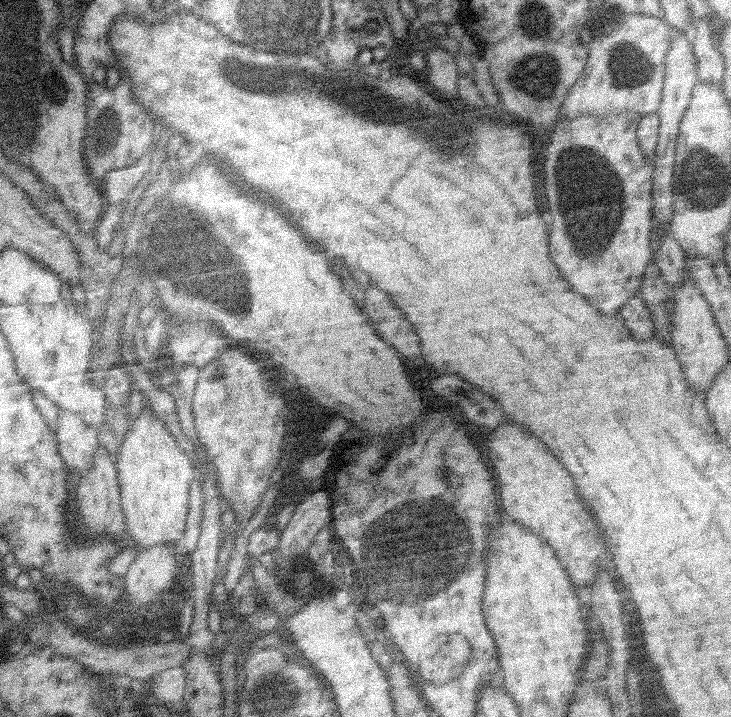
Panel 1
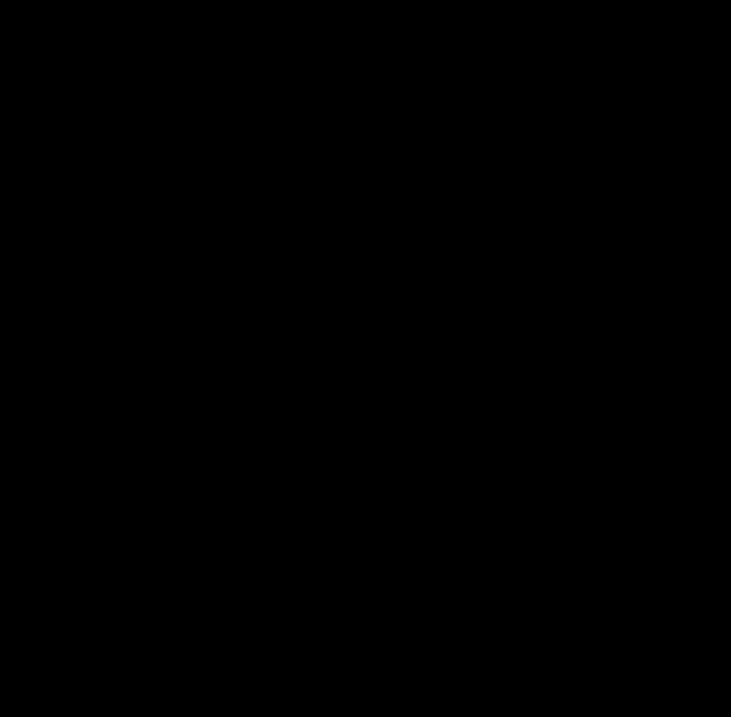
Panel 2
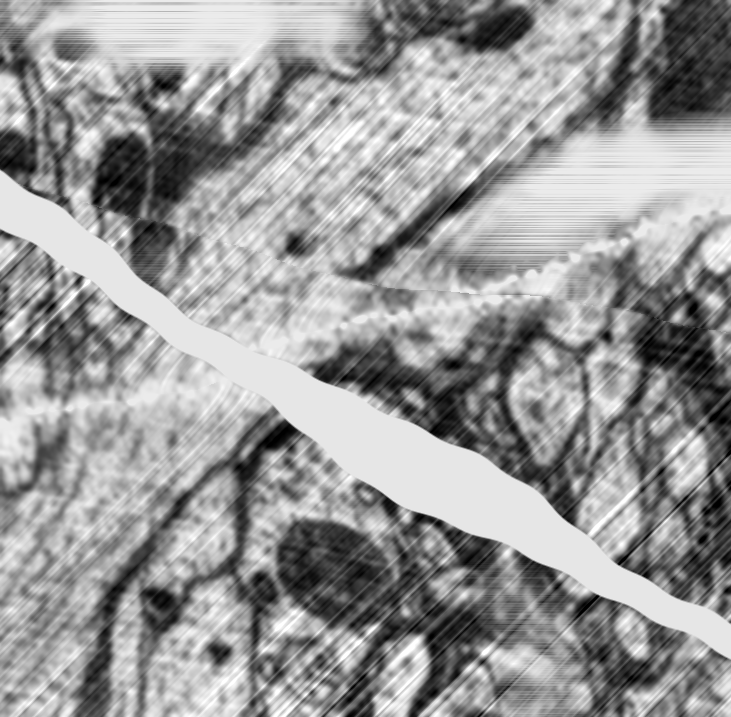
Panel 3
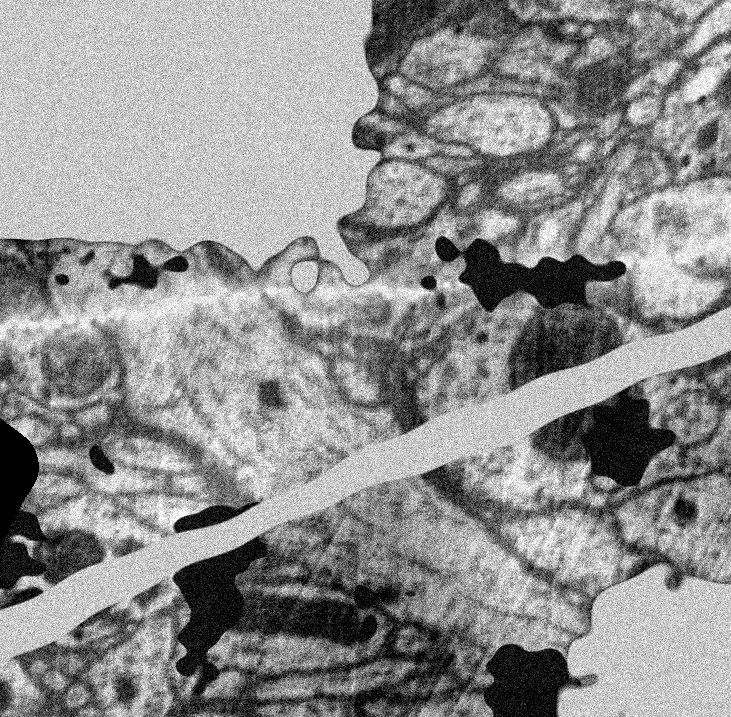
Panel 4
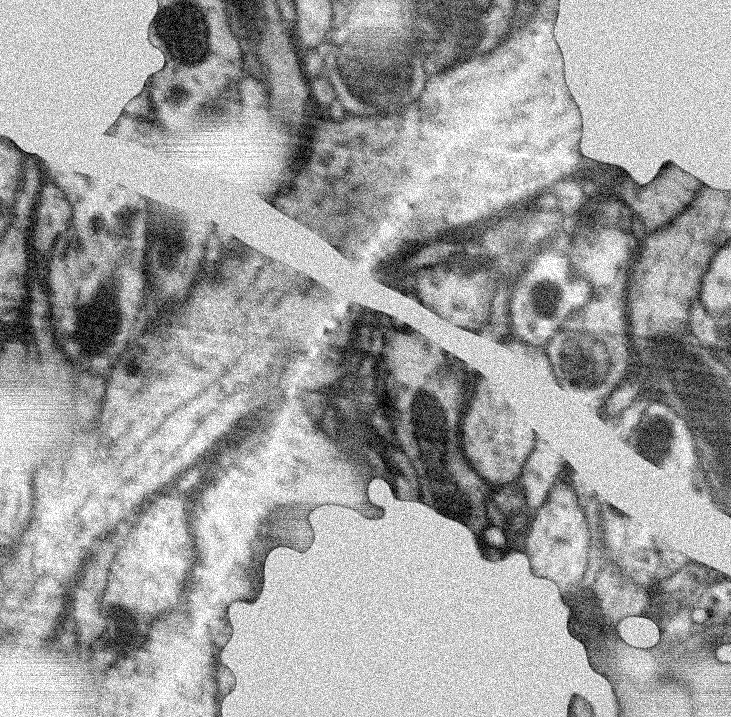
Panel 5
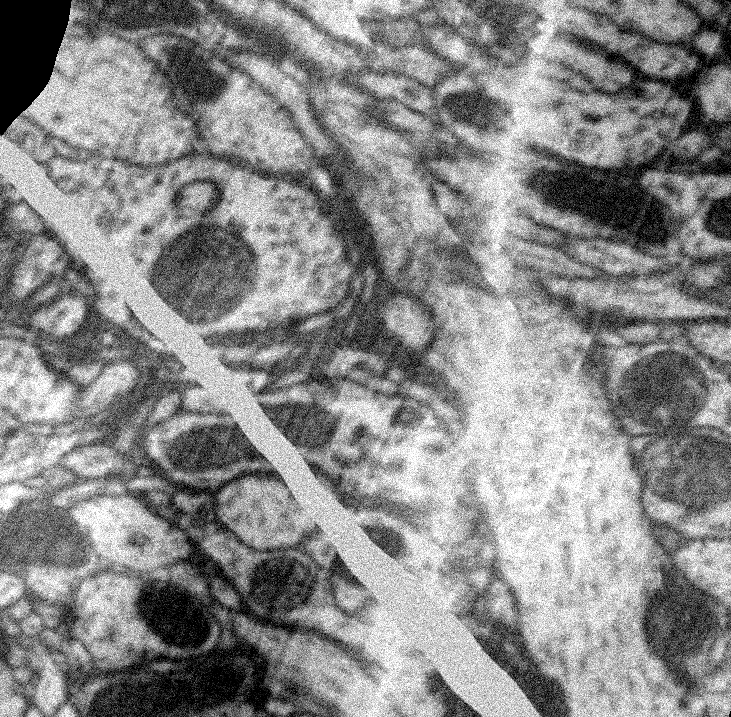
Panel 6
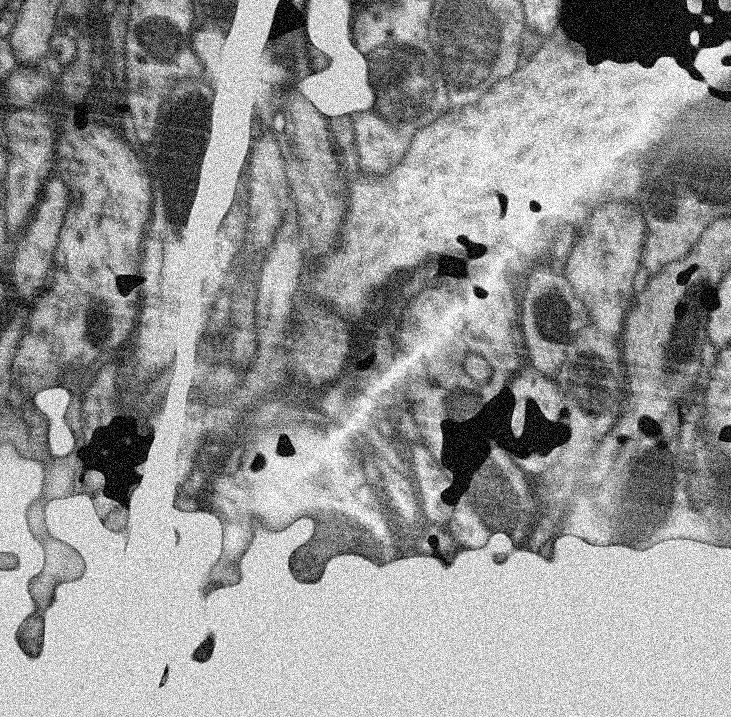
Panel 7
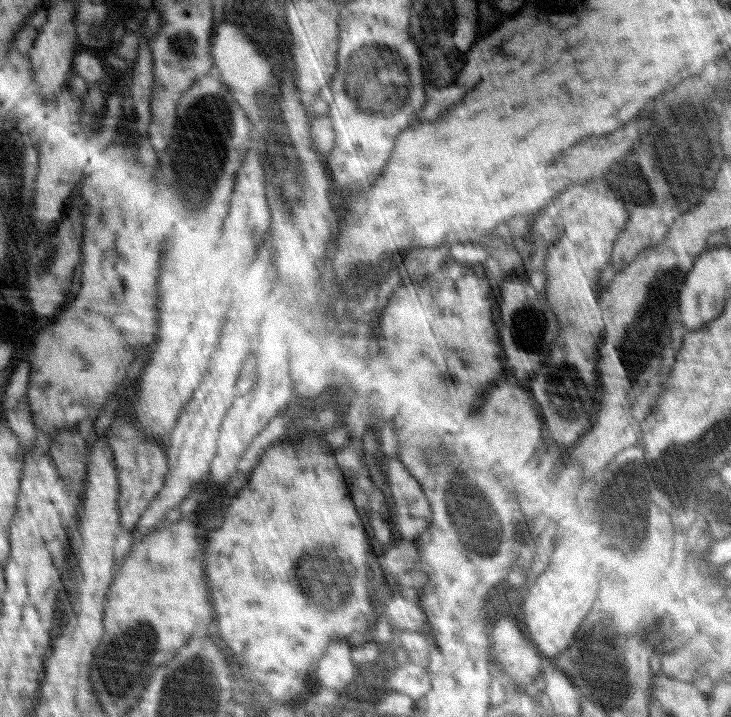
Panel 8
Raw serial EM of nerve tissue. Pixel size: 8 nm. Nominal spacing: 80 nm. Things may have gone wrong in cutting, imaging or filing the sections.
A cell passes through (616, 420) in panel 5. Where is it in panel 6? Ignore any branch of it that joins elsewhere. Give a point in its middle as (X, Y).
(185, 575)

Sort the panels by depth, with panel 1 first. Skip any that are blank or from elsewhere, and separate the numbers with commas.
1, 3, 4, 5, 6, 7, 8

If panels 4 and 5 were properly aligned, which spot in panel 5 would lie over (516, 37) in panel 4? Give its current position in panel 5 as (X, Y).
(645, 569)

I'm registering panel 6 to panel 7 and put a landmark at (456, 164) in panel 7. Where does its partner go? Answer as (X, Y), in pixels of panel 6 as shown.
(576, 465)

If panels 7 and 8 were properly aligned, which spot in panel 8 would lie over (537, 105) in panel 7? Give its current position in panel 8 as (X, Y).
(503, 73)

